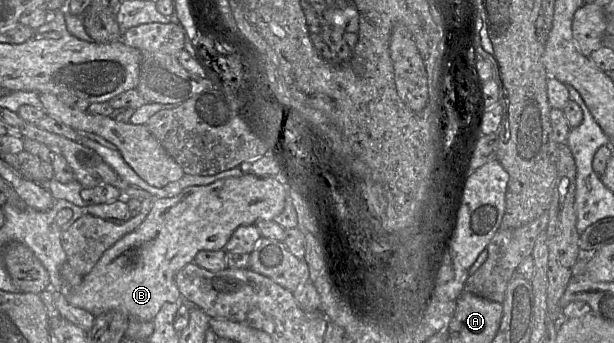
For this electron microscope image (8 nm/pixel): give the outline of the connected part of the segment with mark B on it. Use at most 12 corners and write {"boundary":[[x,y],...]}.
{"boundary":[[244,173],[156,198],[80,285],[95,316],[153,321],[176,275],[275,219],[284,185]]}

